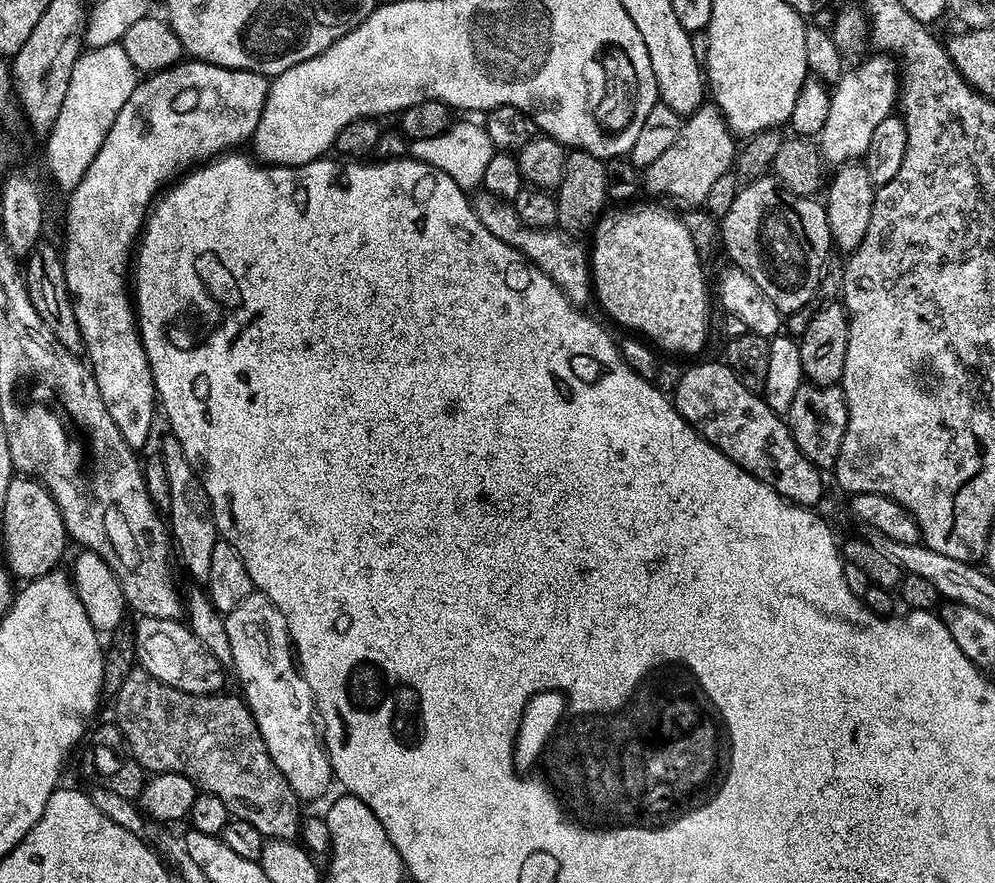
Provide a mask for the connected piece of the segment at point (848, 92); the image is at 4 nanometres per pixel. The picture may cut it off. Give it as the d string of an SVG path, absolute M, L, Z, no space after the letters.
M876 54L861 68L845 71L840 83L835 85L830 118L826 122L826 130L818 137L825 165L843 166L863 161L870 150L874 130L897 111L902 80L899 75L896 77L896 68L891 62L887 55Z

